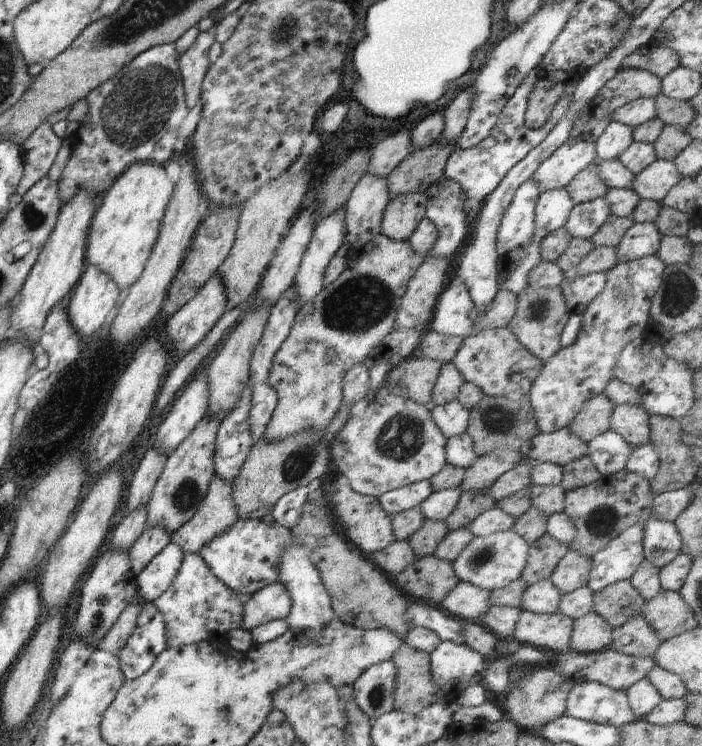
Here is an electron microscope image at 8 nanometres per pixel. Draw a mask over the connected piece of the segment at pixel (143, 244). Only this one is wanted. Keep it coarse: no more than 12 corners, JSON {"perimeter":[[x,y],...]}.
{"perimeter":[[134,162],[101,200],[86,264],[130,288],[159,236],[174,184]]}

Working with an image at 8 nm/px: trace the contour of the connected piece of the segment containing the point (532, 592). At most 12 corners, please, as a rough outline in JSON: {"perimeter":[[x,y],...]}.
{"perimeter":[[550,579],[527,585],[520,608],[554,614],[561,592]]}

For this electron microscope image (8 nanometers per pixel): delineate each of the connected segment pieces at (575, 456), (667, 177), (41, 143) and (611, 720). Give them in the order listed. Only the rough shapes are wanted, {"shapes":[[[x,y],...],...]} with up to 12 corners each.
{"shapes":[[[563,428],[520,447],[522,463],[561,467],[588,455]],[[656,159],[632,180],[641,199],[662,202],[682,176]],[[46,121],[22,152],[16,193],[24,196],[47,176],[62,141]],[[573,684],[564,715],[616,728],[637,720],[625,692]]]}

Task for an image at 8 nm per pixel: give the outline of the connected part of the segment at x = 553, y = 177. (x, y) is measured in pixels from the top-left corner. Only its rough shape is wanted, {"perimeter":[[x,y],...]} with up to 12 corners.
{"perimeter":[[569,138],[530,180],[540,192],[565,188],[597,158],[595,142]]}

